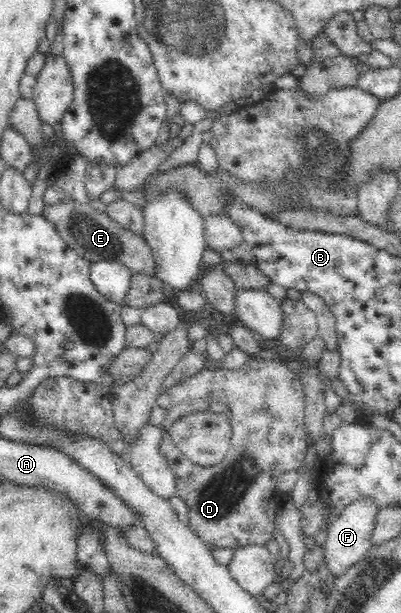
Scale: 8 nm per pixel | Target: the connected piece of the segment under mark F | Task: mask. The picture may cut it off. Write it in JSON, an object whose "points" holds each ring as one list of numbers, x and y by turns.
{"points":[[372,496,357,498,357,500,347,504,346,508,341,510,327,526,324,562,335,578,345,574,345,571,361,560,374,545,371,540,372,530,375,528,376,516,380,508,381,506]]}

